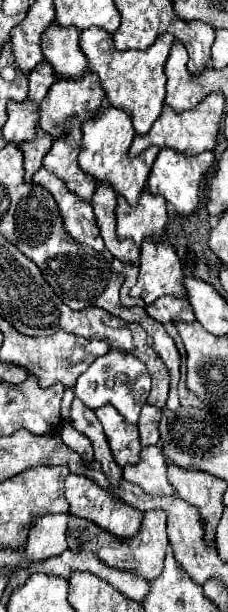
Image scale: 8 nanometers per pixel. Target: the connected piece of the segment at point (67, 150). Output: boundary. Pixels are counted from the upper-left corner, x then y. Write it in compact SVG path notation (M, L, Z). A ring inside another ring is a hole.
M72 117L70 131L54 141L48 155L44 157L44 167L58 175L68 185L68 189L74 191L78 197L90 201L96 189L96 181L92 181L92 177L88 177L88 173L84 173L78 165L80 141L82 141L80 119Z

